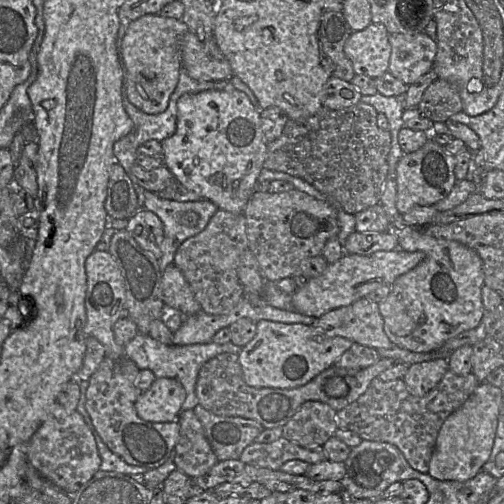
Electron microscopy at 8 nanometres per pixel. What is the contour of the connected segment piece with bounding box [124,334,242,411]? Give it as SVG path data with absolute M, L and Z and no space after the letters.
M137 334L130 342L124 346L125 357L131 359L137 367L151 370L156 378L173 378L178 380L186 390L186 399L182 405L182 410L194 409L199 403L196 395L196 383L201 367L210 359L222 353L239 354L242 347L228 342L217 344L214 342L191 345L165 345L156 339Z

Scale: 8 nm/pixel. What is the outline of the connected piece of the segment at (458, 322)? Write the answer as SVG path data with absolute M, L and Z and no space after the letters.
M405 226L400 231L392 230L392 232L398 238L399 248L406 252L423 252L425 257L423 261L421 261L415 268L399 276L391 284L391 291L388 296L378 303L379 312L383 318L384 332L386 333L389 340L399 348L412 352L427 353L431 351L437 351L447 340L458 336L462 332L476 328L480 324L484 314L484 305L482 300L482 287L484 286L483 264L477 252L457 241L437 239L429 236L425 234L419 227Z

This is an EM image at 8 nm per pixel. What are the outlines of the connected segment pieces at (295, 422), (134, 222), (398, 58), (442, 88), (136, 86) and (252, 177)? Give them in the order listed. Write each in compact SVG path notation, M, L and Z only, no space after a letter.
M306 401L282 429L282 437L296 445L323 446L337 430L336 411L326 403Z
M139 209L128 219L125 228L139 246L154 255L156 259L162 257L164 227L159 217L146 209Z
M426 33L390 34L391 56L388 72L406 85L415 83L433 69L437 43Z
M440 78L428 86L417 108L424 117L434 123L445 123L452 115L463 111L456 87Z
M160 13L144 15L129 25L121 42L121 57L125 71L125 93L129 102L146 114L164 112L169 103L181 70L181 41L187 33L188 27L173 18L165 18Z
M233 89L185 93L177 100L175 133L160 142L163 164L175 180L221 210L244 214L266 158L261 115L248 96Z

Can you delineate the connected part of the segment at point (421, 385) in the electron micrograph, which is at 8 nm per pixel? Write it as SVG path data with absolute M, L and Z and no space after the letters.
M439 357L408 365L408 370L402 379L410 394L422 397L438 385L447 370L447 358Z

